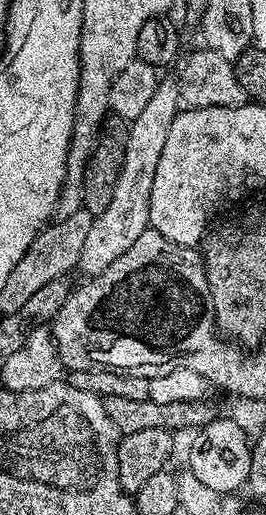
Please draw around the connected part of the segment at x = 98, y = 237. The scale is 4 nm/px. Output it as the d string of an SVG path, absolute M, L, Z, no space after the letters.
M164 78L157 85L157 89L153 89L153 98L145 105L142 113L137 113L137 117L130 120L127 128L125 159L121 165L121 173L117 177L117 185L113 189L113 199L109 201L105 213L92 218L89 234L85 237L85 245L81 248L77 267L79 271L84 271L84 276L99 275L105 269L109 269L109 265L113 265L113 261L117 261L117 257L121 257L125 253L125 249L129 249L129 245L133 245L133 241L137 241L137 237L141 237L141 233L148 231L149 201L153 193L153 173L157 173L157 161L161 161L161 149L165 149L165 140L169 138L169 125L173 125L173 121L180 110L181 100L178 82L174 78Z

